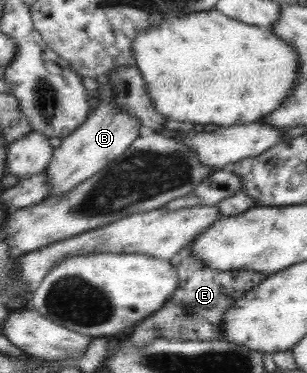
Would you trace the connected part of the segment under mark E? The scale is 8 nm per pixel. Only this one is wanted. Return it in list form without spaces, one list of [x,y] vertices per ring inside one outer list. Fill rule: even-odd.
[[[185,250],[178,252],[170,262],[179,276],[179,285],[175,287],[172,298],[167,299],[159,311],[134,326],[135,330],[129,336],[128,344],[135,348],[145,348],[159,338],[183,341],[218,340],[222,336],[219,333],[224,332],[223,317],[235,307],[247,290],[253,290],[268,277],[267,273],[247,269],[211,269],[205,261]]]

